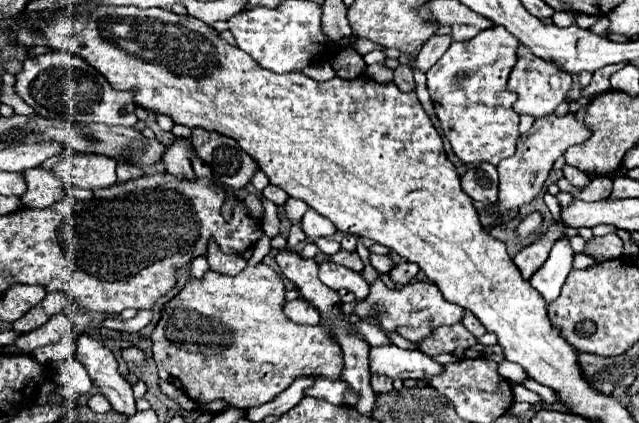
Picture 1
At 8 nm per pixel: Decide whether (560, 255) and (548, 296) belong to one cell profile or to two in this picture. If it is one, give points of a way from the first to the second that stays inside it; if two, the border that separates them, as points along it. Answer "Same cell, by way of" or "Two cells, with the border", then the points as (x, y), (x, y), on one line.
Same cell, by way of (558, 276)

